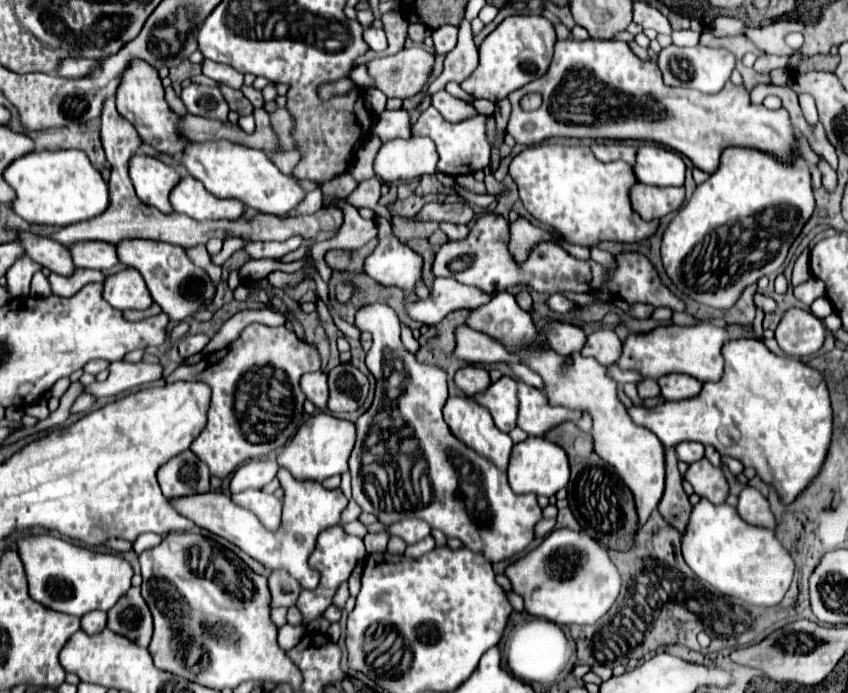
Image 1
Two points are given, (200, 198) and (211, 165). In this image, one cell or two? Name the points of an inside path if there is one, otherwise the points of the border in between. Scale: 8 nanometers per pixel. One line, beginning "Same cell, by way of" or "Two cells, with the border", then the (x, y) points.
Two cells, with the border (185, 173), (201, 181), (202, 185), (216, 197), (225, 200), (238, 200), (241, 204), (245, 205), (246, 209)

